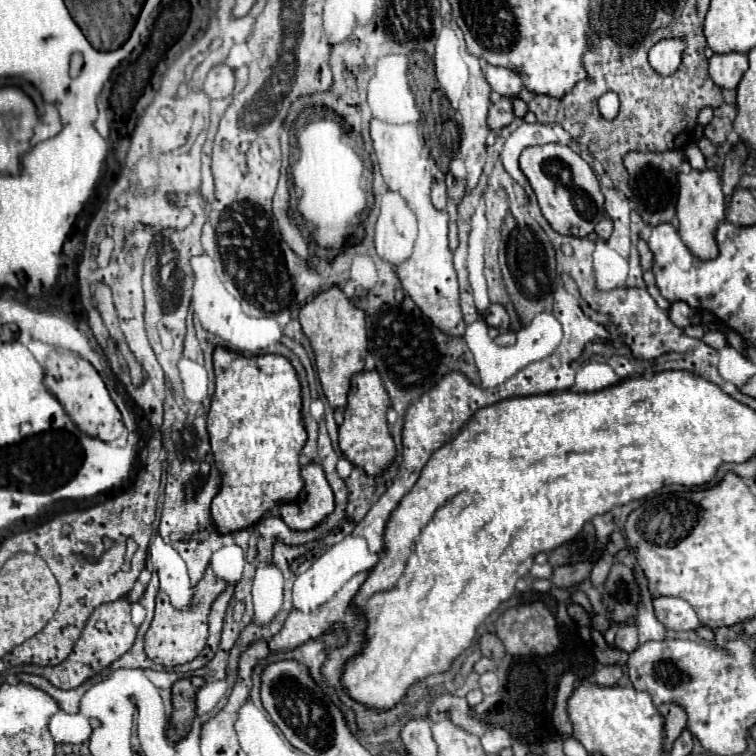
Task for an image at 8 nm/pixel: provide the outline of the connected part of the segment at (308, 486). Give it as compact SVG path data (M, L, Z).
M310 462L302 468L304 490L292 504L280 504L282 520L292 530L312 530L334 510L334 492L326 482L320 464Z

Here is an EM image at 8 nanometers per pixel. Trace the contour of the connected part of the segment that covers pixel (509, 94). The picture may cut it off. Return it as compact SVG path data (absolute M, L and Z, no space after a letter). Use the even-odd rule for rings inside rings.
M488 64L484 68L484 74L486 74L486 80L492 86L492 90L506 96L506 98L516 98L518 92L522 90L520 74L510 68L498 68L498 66Z

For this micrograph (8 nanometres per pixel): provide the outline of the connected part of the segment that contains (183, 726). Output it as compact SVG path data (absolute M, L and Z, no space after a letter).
M190 676L190 678L182 678L174 684L174 688L172 688L174 712L172 712L172 720L170 720L170 728L168 728L170 740L178 742L190 732L190 726L196 718L196 702L194 702L196 692L204 682L206 682L204 678Z

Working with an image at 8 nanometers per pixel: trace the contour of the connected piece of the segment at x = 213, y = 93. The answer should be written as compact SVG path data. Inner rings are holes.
M218 64L208 72L204 90L206 90L206 94L210 98L226 98L226 96L232 94L234 84L236 84L234 70L230 66L226 66L226 64Z

